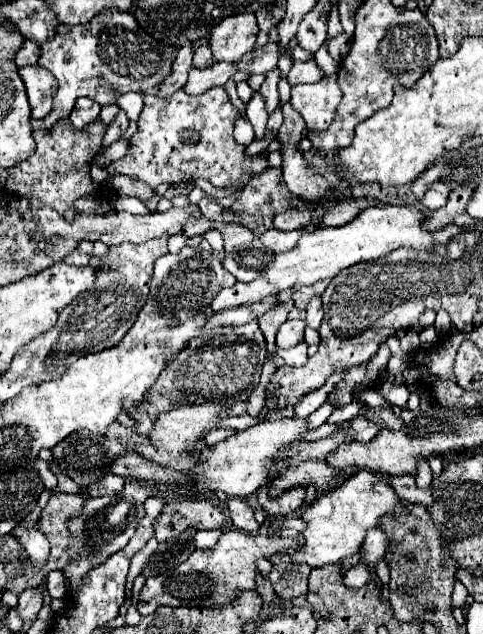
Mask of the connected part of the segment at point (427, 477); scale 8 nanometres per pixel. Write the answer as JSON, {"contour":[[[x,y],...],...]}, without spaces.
{"contour":[[[421,461],[421,463],[419,463],[419,473],[417,473],[417,479],[415,479],[417,487],[419,487],[419,489],[429,489],[431,479],[433,479],[433,475],[431,475],[429,463],[427,463],[427,461],[425,461],[425,463]]]}

